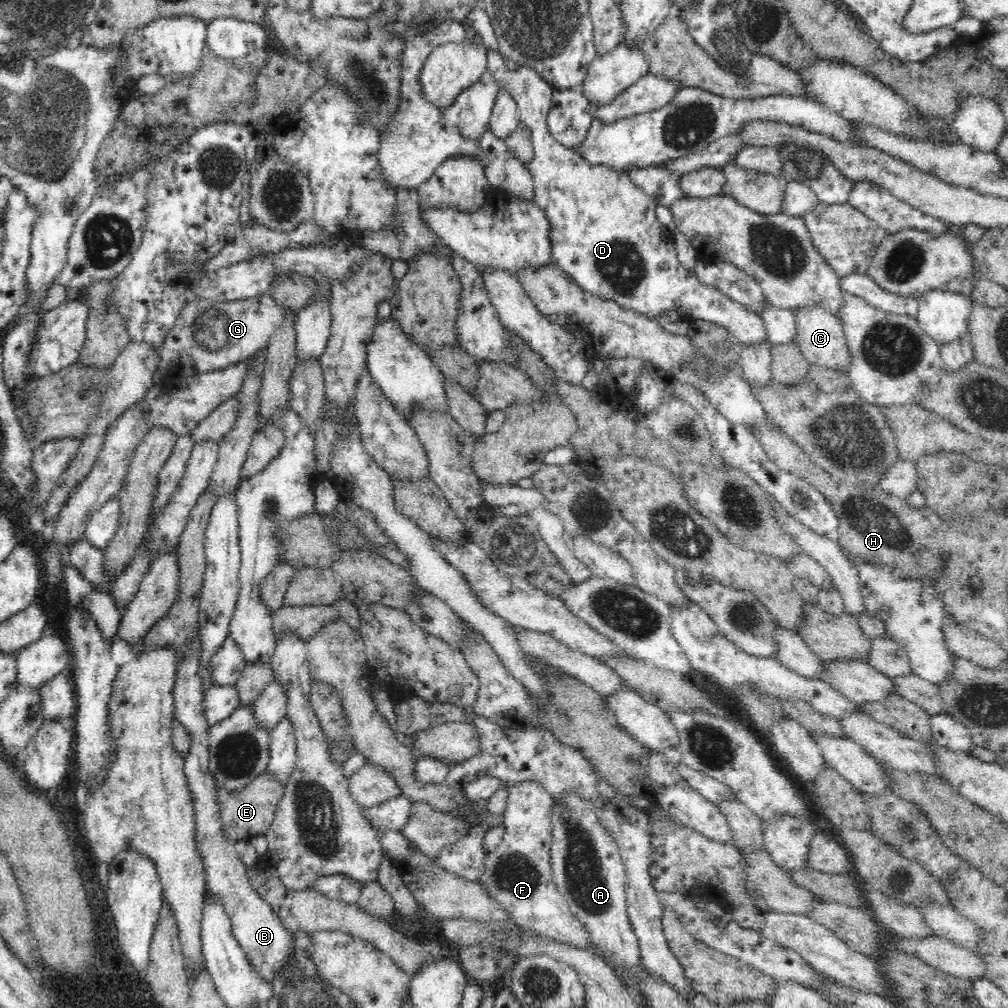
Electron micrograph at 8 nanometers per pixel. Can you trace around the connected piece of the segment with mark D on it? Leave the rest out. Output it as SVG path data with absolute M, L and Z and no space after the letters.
M489 49L488 51L487 68L492 73L492 76L496 79L499 86L501 86L501 88L505 88L507 93L516 101L517 111L521 123L525 124L531 132L534 158L530 164L527 164L527 168L532 174L534 182L534 197L532 200L534 200L540 209L544 211L544 214L546 214L546 217L548 217L548 221L550 221L550 229L552 230L550 230L549 241L552 243L552 264L555 264L555 266L557 266L561 272L567 274L570 281L574 281L574 283L576 283L580 289L586 291L586 293L590 293L596 297L614 302L616 305L620 305L622 308L628 308L650 317L654 317L662 314L663 312L671 310L682 311L682 314L688 314L688 318L690 318L690 320L705 320L724 327L726 330L733 333L734 338L736 338L736 340L738 340L743 347L750 346L750 344L762 344L762 342L766 340L767 334L764 326L764 320L762 320L760 315L756 314L755 312L750 312L741 304L733 302L730 300L730 298L728 298L728 296L722 294L722 292L718 291L716 288L702 285L702 283L698 281L694 269L688 270L680 264L677 257L677 250L674 240L670 242L670 240L668 240L668 237L670 236L666 236L666 238L664 238L664 232L662 232L662 230L658 230L658 232L654 230L654 220L657 220L655 214L657 203L654 201L654 198L650 197L648 194L645 194L639 187L636 187L632 183L632 180L628 177L626 171L614 170L608 166L591 164L590 162L582 159L576 150L569 149L568 147L555 141L555 138L549 133L547 122L545 121L548 111L550 110L551 96L552 91L554 90L553 86L550 86L550 84L548 84L533 68L527 67L526 65L522 65L516 70L508 69L501 55L492 49Z

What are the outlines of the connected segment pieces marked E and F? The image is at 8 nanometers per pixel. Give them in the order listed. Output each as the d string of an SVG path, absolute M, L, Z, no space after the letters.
M268 771L254 778L244 790L224 790L216 785L218 791L218 803L220 803L220 821L222 831L233 845L237 840L249 840L258 835L264 835L274 820L278 802L282 798L285 785L277 782Z
M536 780L508 785L508 798L503 812L508 828L502 842L484 858L484 874L480 876L480 884L492 899L503 906L518 927L602 957L602 951L590 945L590 933L568 909L554 882L550 856L553 841L552 794Z

